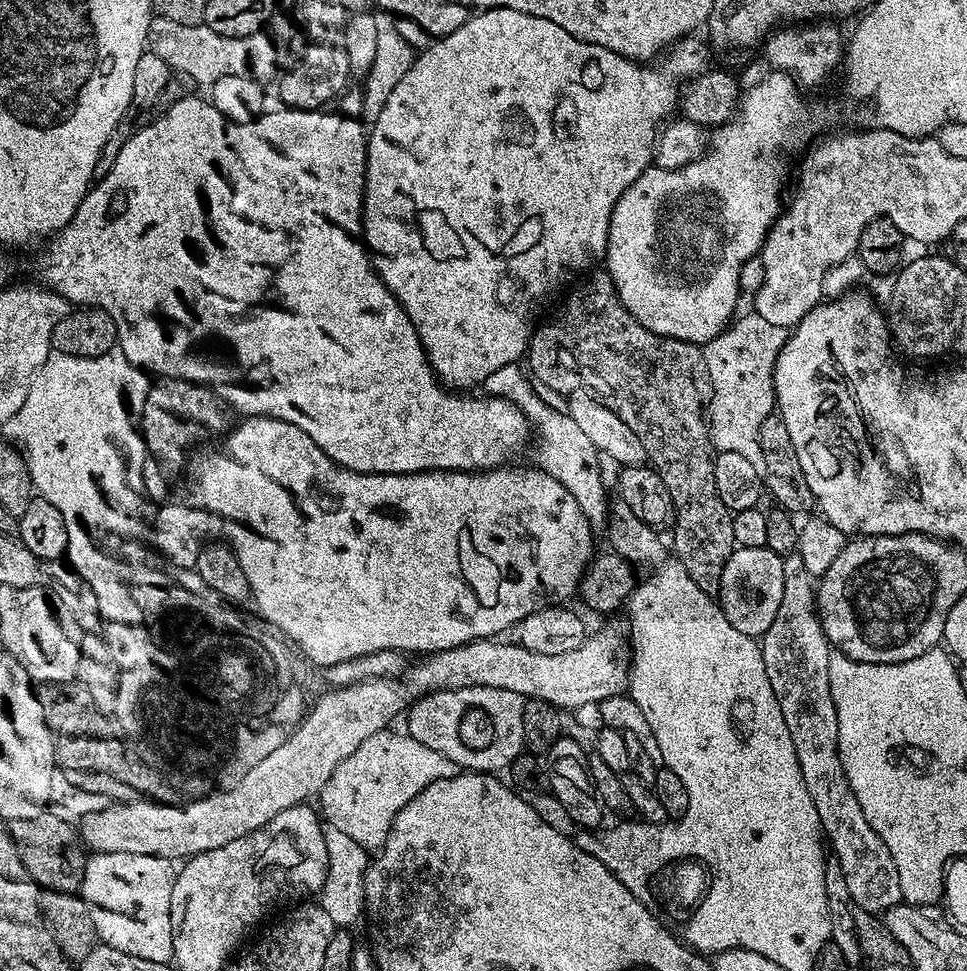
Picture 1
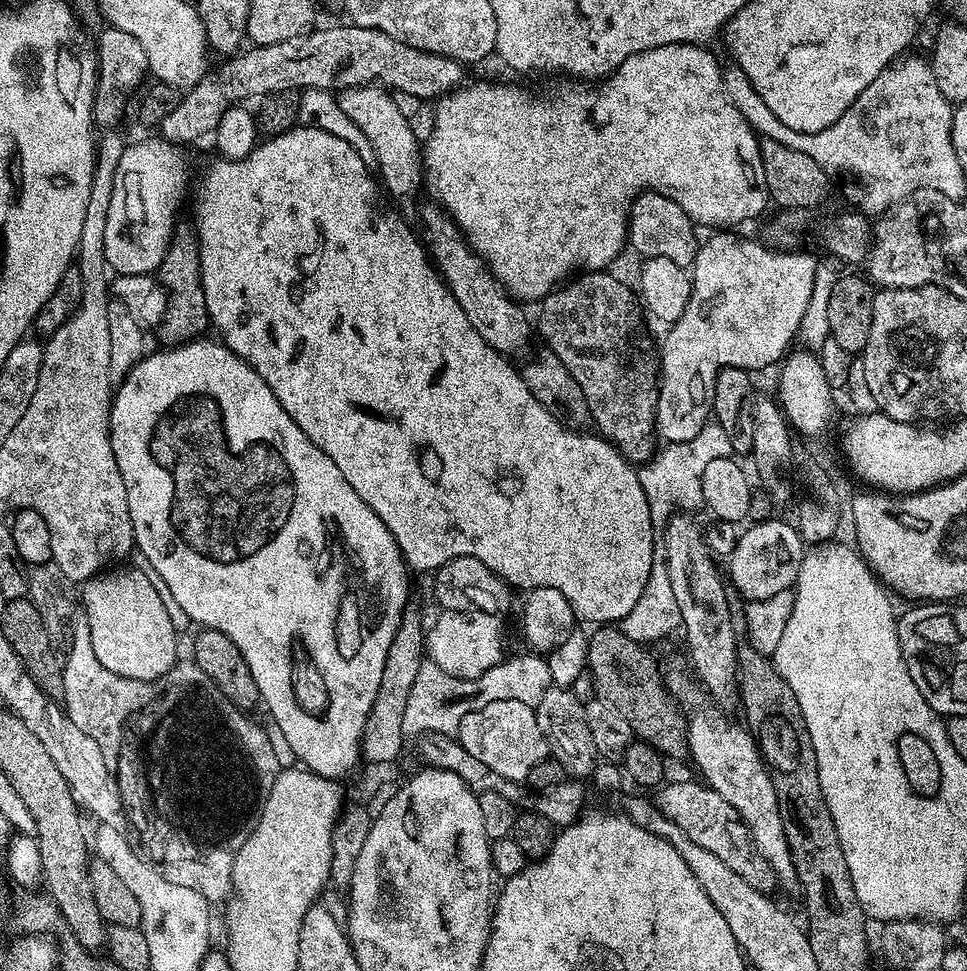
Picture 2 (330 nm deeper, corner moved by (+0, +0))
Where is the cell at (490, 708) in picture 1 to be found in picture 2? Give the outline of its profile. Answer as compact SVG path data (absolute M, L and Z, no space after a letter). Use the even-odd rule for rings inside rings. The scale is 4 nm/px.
M513 700L490 702L490 706L482 706L482 710L466 714L460 723L458 743L466 750L466 754L474 754L478 762L490 766L494 774L517 782L527 781L536 763L550 756L549 742L539 725L535 707Z

